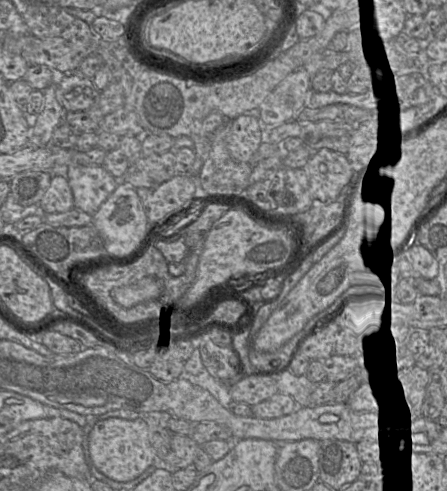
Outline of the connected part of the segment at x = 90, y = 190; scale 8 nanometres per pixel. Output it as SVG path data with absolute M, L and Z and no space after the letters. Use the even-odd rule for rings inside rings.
M72 165L66 172L74 207L93 215L114 192L119 180L102 166Z

